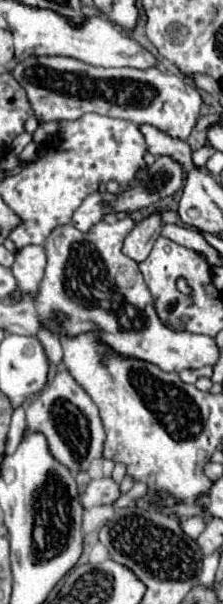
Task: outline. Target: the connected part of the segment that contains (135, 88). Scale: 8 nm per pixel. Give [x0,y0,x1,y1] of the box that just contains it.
[16,55,202,139]

